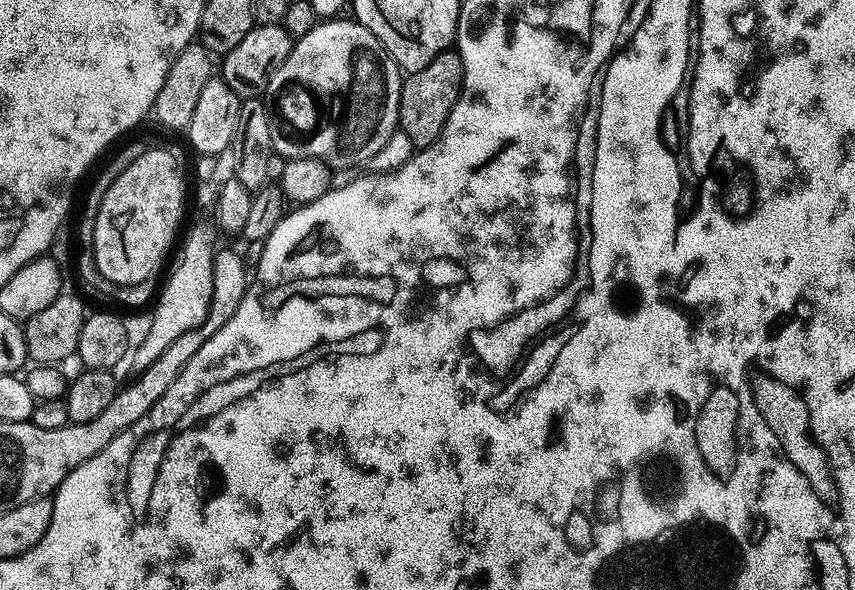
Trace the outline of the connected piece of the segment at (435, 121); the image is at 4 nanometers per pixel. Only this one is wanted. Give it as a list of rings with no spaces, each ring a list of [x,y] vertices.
[[[449,50],[440,52],[432,60],[427,61],[417,72],[403,77],[400,85],[400,123],[399,131],[410,138],[413,149],[429,148],[442,134],[446,126],[446,118],[450,118],[450,110],[464,89],[464,63],[459,52]]]

